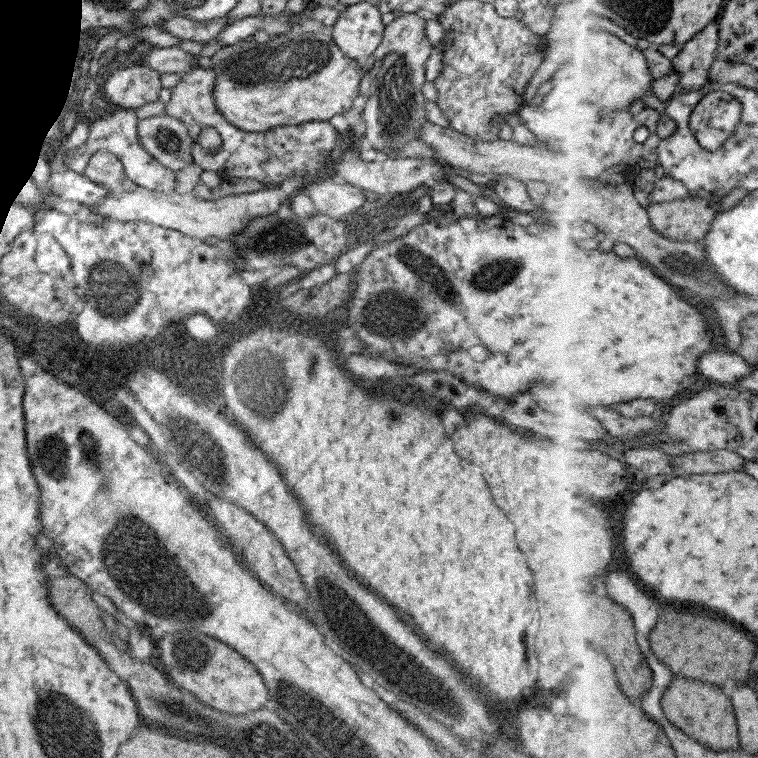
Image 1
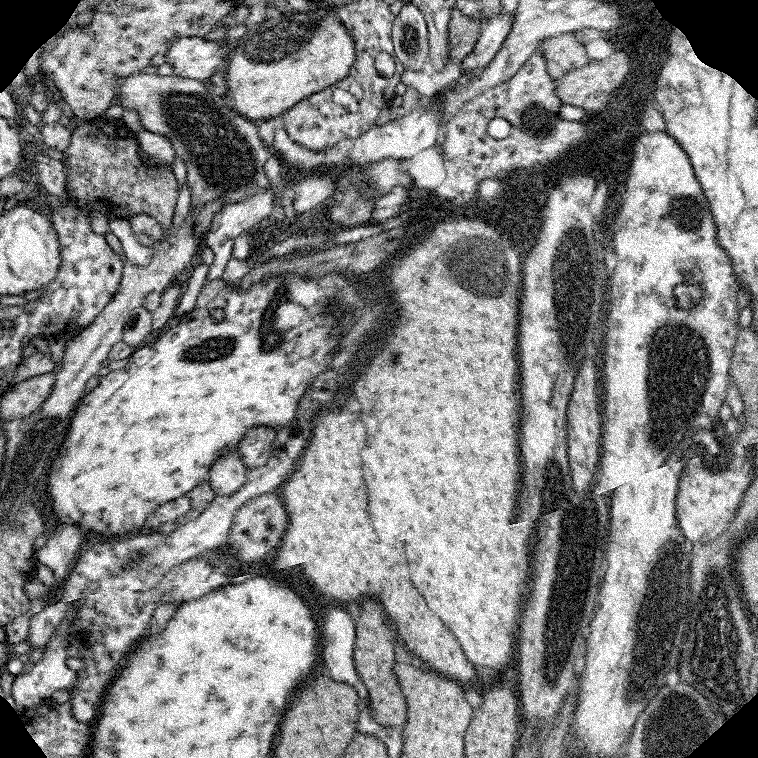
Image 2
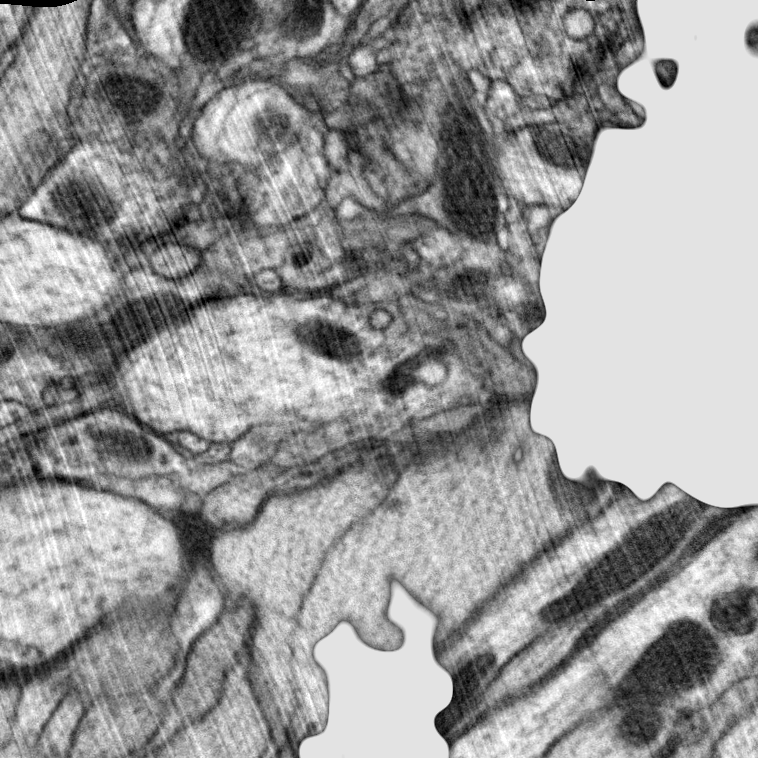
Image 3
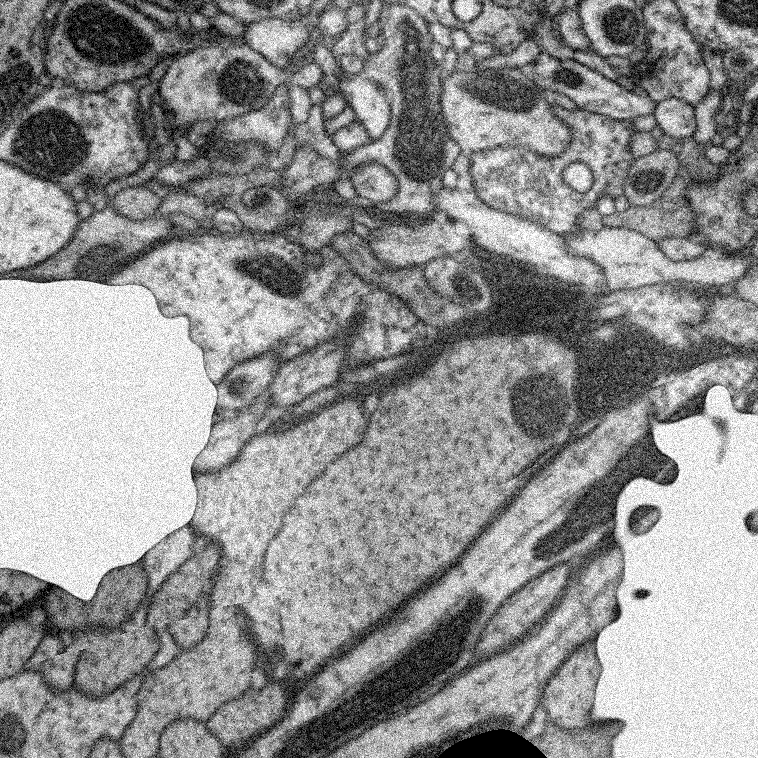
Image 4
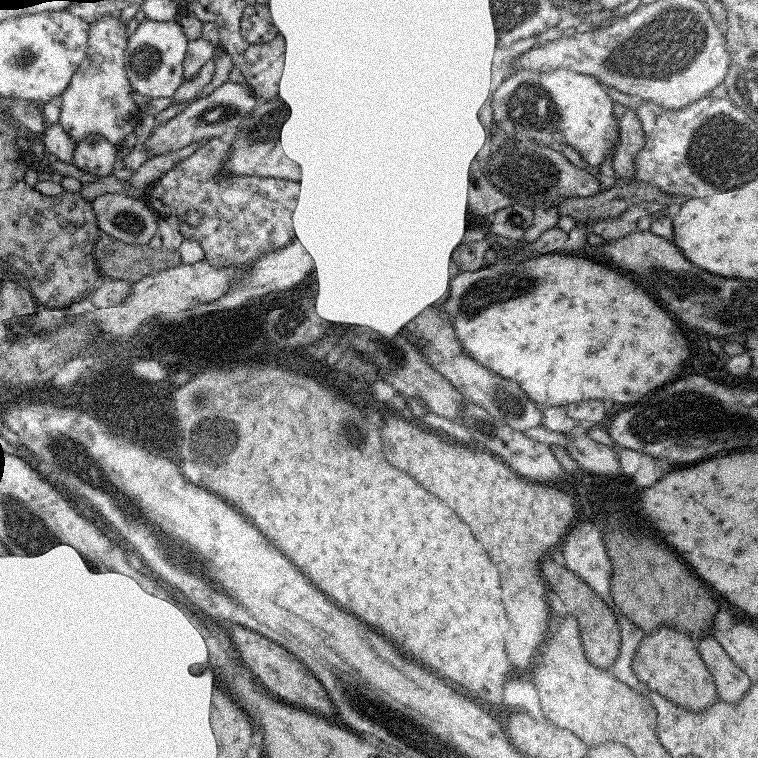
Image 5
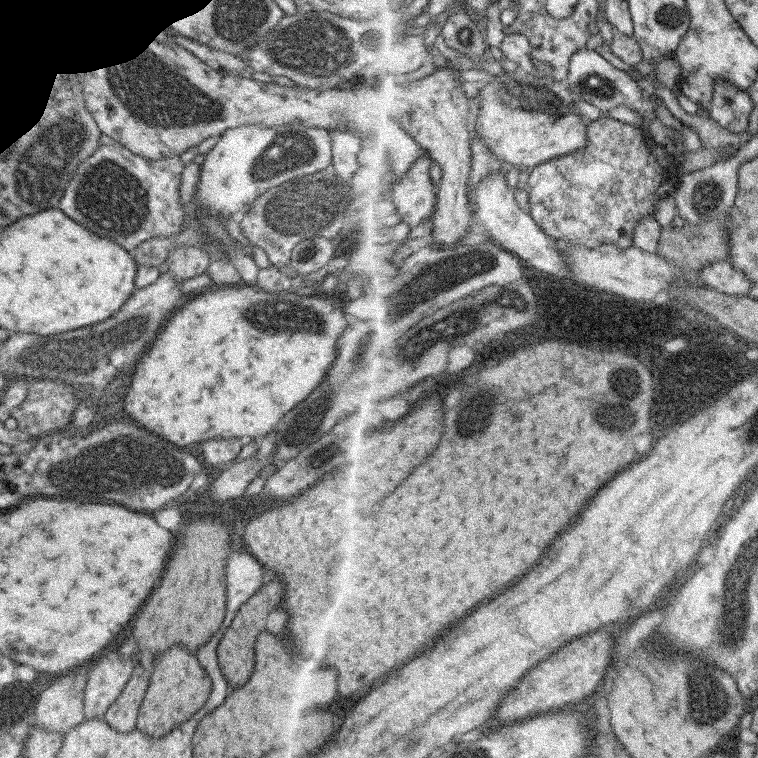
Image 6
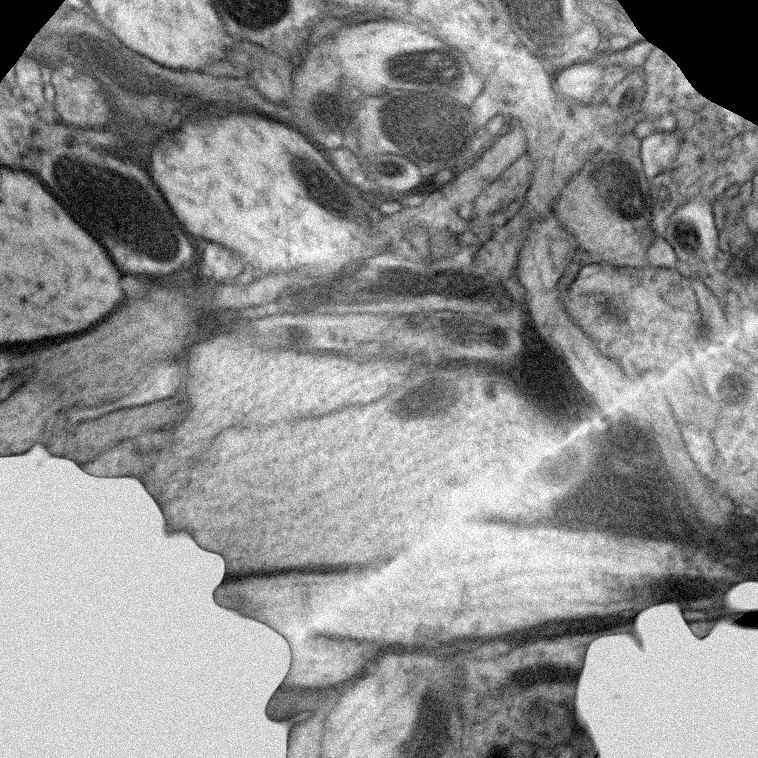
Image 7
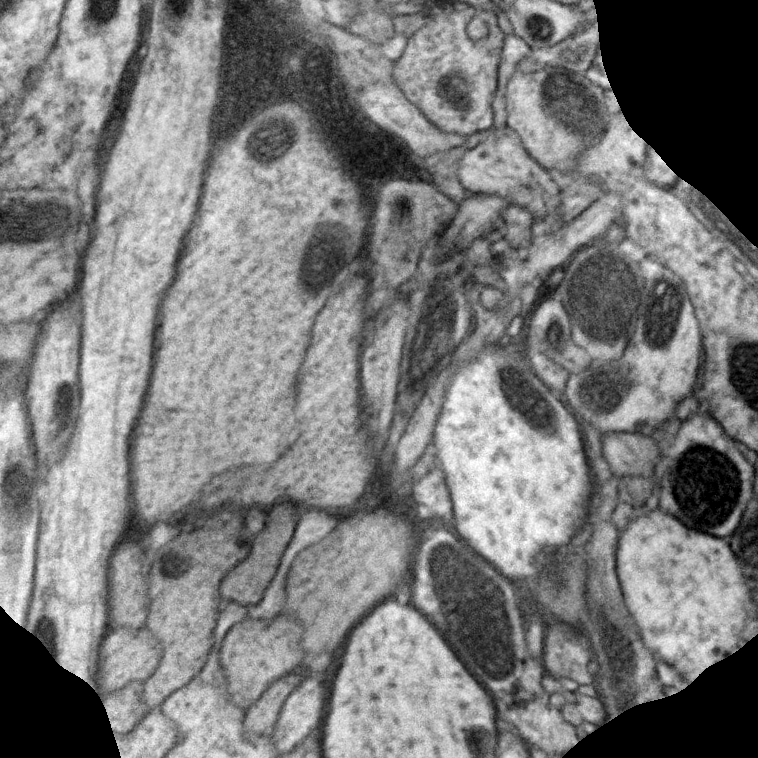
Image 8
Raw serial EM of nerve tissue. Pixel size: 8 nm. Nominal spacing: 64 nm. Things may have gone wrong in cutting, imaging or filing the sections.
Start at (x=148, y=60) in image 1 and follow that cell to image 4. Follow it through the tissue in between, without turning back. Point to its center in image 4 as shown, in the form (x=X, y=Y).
(x=593, y=92)

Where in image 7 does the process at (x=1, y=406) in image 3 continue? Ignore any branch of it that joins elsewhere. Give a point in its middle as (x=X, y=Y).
(x=29, y=76)

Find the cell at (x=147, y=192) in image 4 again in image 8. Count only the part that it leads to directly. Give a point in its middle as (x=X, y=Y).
(x=628, y=453)

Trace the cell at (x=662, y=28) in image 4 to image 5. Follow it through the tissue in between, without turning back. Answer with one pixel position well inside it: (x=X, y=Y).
(x=97, y=100)

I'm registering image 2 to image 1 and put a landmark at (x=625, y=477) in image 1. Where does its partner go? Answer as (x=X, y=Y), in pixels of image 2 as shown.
(x=236, y=556)

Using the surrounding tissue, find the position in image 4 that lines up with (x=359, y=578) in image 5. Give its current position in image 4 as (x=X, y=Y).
(x=428, y=534)

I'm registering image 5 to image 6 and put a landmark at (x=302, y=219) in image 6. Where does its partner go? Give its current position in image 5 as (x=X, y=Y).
(x=523, y=182)

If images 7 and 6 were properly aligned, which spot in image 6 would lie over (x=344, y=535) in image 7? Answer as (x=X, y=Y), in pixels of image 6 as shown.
(x=503, y=550)

